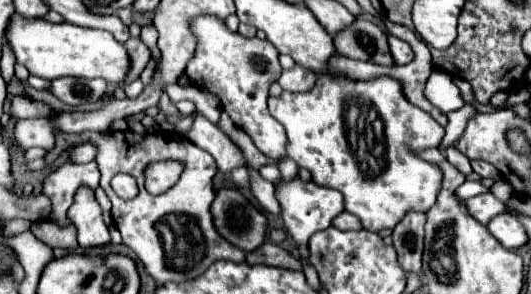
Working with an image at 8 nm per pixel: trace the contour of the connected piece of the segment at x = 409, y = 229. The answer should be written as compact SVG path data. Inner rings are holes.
M407 212L405 218L393 228L393 248L405 274L421 272L423 226L425 226L425 214Z

